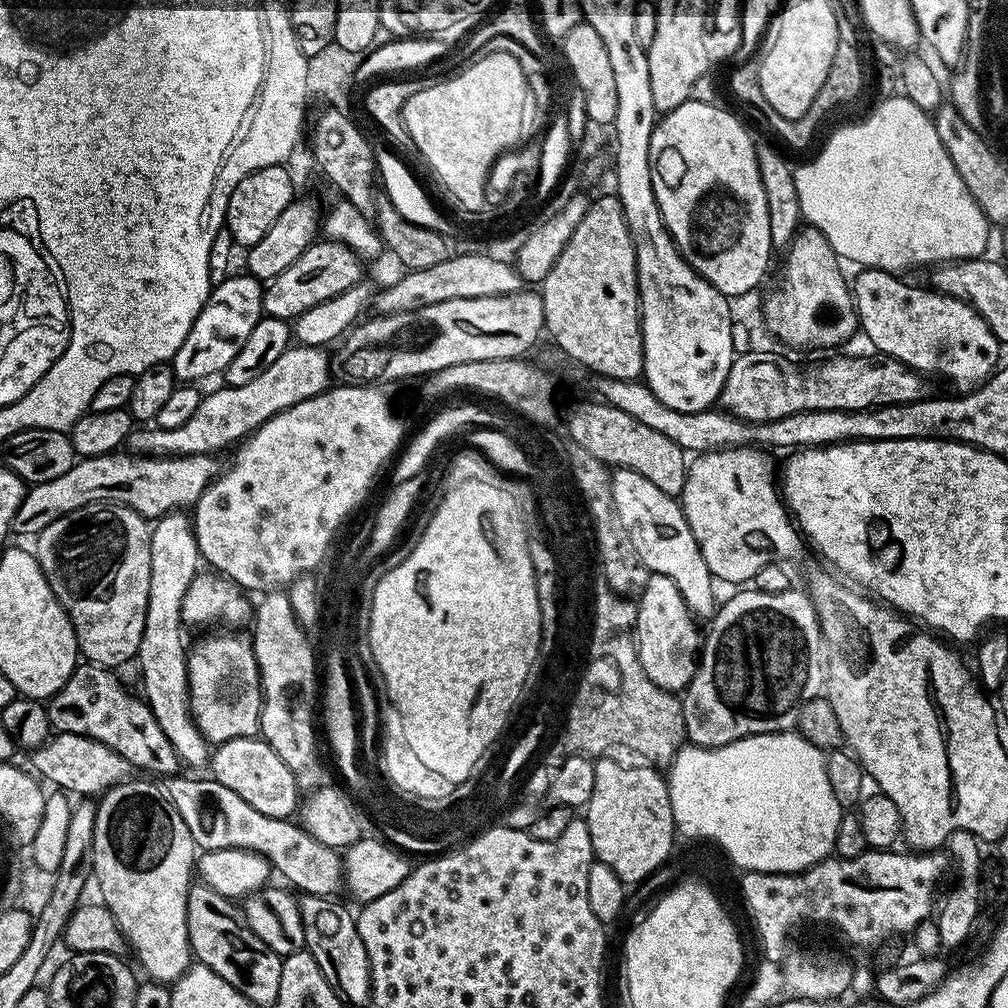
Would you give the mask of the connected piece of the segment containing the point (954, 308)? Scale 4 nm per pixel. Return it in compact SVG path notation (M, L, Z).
M864 268L857 272L860 273L856 277L851 277L850 291L858 328L861 333L864 331L868 335L869 342L876 347L875 351L879 355L892 356L913 373L916 371L925 372L928 376L941 376L956 384L955 391L960 394L975 391L996 371L1001 363L1000 340L992 333L982 314L974 311L965 300L945 296L943 292L928 286L919 288L916 284L907 284L897 273L883 272L881 268Z

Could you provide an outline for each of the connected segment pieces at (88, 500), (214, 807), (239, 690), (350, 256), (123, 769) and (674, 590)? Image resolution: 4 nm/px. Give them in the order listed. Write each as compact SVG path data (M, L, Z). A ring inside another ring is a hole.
M117 450L109 456L85 456L59 478L29 487L22 506L18 506L18 514L14 514L12 532L35 537L50 522L87 504L125 504L139 516L155 522L167 512L188 510L196 505L222 471L222 464L216 460L219 459L215 455L141 456L127 450Z
M185 774L167 776L163 779L162 787L179 816L190 830L191 838L201 851L218 849L238 848L257 852L266 857L271 867L278 871L305 895L333 897L336 892L343 889L343 859L341 855L330 847L318 842L305 829L293 821L270 818L269 815L261 814L254 807L247 805L234 790L229 790L218 781L205 778L188 778Z
M216 630L201 635L204 637L188 650L188 704L200 733L213 745L243 736L256 736L260 730L260 671L251 639L240 635L244 634L236 630Z
M327 238L313 242L297 260L286 266L286 270L282 270L282 274L267 281L263 315L295 321L296 317L310 310L310 306L318 306L318 302L326 302L326 298L334 298L342 294L342 290L350 290L350 286L361 283L363 267L360 257L345 244Z
M56 732L49 735L44 745L35 749L31 756L33 766L52 783L52 786L68 794L77 792L77 797L80 798L99 797L130 776L130 765L126 758L122 758L122 754L110 750L110 746L89 736Z
M649 575L646 590L642 590L636 604L636 649L642 670L646 670L650 682L654 682L662 690L683 693L694 678L702 647L702 632L701 629L700 632L696 629L696 624L697 617L693 616L692 611L686 606L676 583L665 576Z

